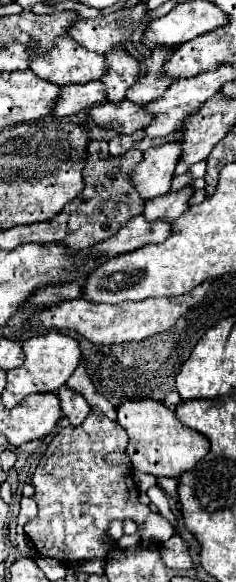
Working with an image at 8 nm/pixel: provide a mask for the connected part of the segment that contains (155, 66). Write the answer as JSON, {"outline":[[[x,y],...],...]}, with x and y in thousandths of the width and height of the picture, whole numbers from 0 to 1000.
{"outline":[[[665,79],[631,100],[614,100],[623,107],[623,131],[589,141],[572,141],[547,155],[538,155],[538,172],[572,175],[572,179],[631,179],[665,168],[682,168],[682,162],[725,148],[716,134],[699,134],[682,127],[682,107],[699,107],[716,93],[716,82]]]}

